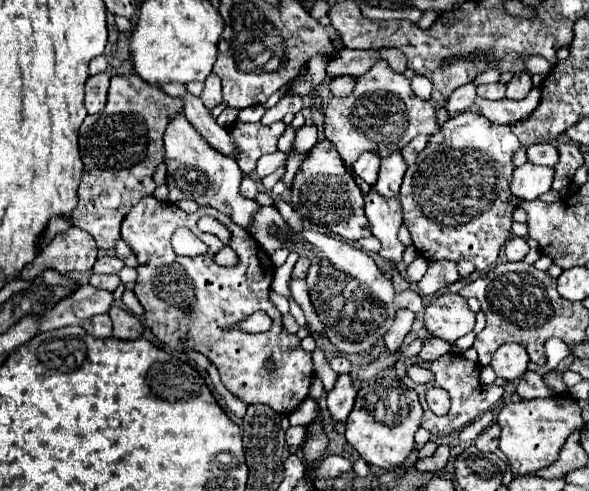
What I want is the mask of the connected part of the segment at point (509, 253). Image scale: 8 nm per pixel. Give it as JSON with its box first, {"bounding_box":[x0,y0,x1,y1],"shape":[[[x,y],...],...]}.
{"bounding_box":[505,238,529,262],"shape":[[[511,238],[507,244],[505,244],[505,256],[507,260],[515,262],[515,260],[523,260],[523,256],[529,252],[529,246],[525,242],[525,238]]]}

